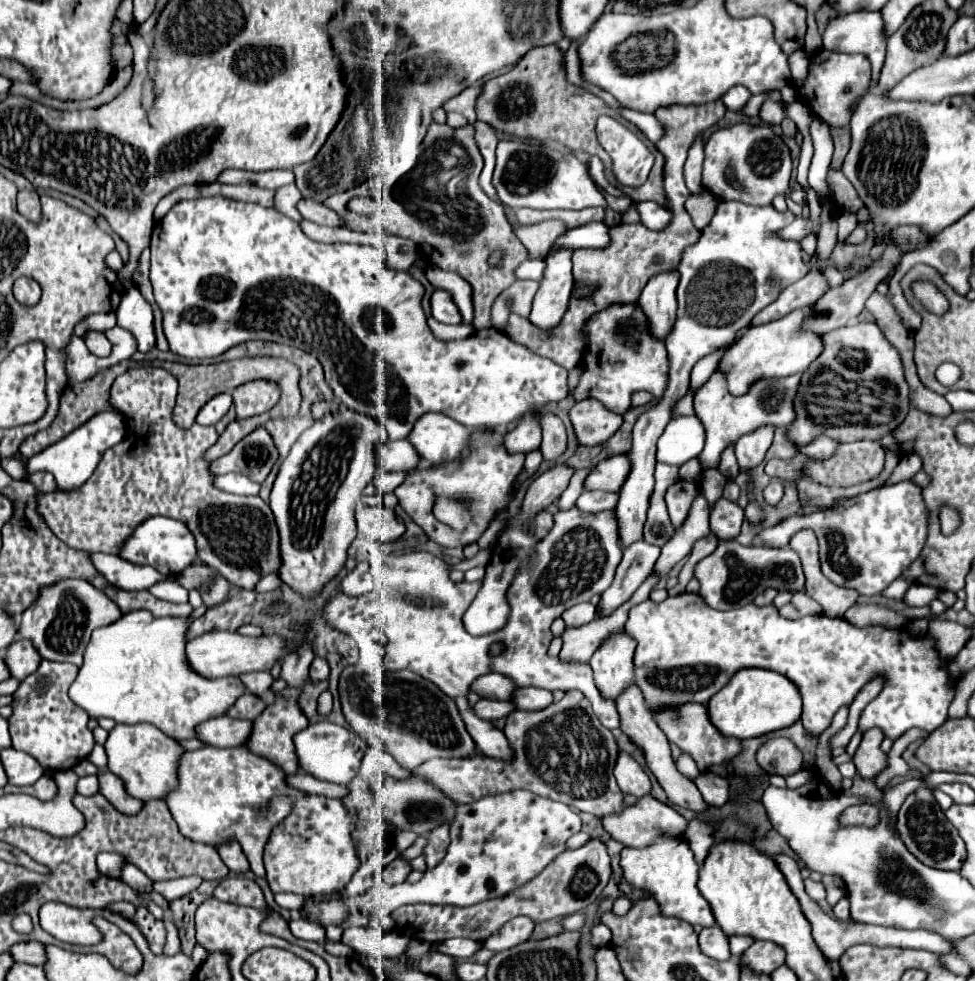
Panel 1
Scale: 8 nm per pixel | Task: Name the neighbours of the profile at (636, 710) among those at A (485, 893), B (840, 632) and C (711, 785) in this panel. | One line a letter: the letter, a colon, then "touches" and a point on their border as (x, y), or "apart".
A: apart
B: touches (643, 697)
C: touches (700, 793)

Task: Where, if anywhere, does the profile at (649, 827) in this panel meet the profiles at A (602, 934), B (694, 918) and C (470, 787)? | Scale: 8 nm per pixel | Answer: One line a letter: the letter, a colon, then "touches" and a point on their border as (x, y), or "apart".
A: apart
B: touches (653, 839)
C: touches (614, 812)

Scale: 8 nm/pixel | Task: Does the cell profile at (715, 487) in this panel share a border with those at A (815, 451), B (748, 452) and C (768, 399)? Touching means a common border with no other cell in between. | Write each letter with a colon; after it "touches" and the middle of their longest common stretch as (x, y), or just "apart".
A: apart
B: apart
C: touches (710, 468)

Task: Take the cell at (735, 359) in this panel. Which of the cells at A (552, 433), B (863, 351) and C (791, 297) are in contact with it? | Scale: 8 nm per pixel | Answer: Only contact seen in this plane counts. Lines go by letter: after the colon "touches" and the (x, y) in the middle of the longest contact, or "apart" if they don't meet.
A: apart
B: touches (818, 356)
C: touches (784, 314)

